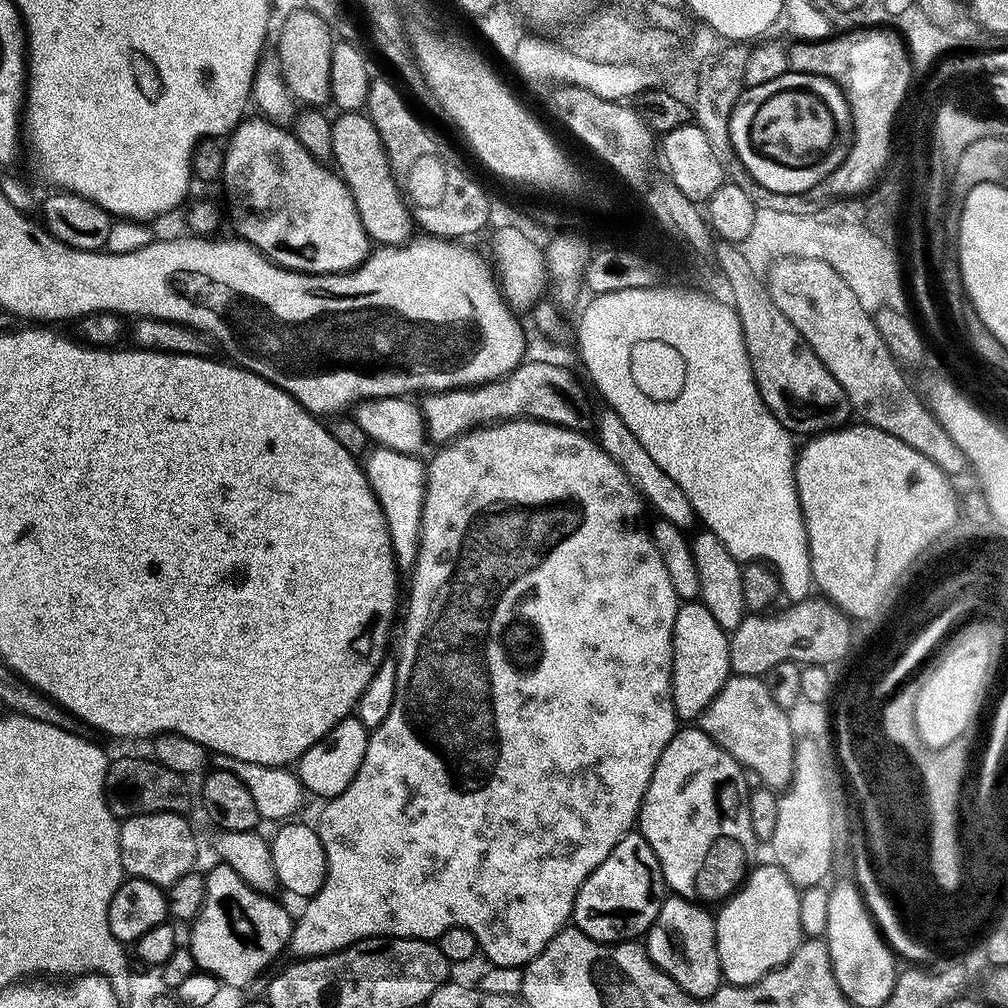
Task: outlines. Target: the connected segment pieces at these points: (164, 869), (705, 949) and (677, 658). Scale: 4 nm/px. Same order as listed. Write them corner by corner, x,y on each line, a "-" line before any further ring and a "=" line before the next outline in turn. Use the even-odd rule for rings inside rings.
159,812
121,819
120,857
125,873
131,879
154,882
166,890
178,878
193,871
197,867
196,832
188,818
178,812
=
669,895
660,905
658,918
646,933
646,951
652,963
674,978
680,989
697,998
713,996
722,984
716,949
716,922
713,913
704,908
707,907
697,901
=
684,602
677,607
672,635
672,705
677,717
684,722
692,722
699,717
716,696
716,691
733,675
728,649
729,633
714,620
707,606
701,602

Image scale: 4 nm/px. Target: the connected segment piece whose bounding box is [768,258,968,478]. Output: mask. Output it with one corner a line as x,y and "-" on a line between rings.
781,258
778,261
775,261
768,270
768,275
770,274
770,278
768,276
768,285
769,289
772,292
772,298
784,312
784,315
794,326
796,326
796,330
800,332
801,336
805,338
805,341
808,345
810,345
811,349
815,352
816,356
820,358
821,362
830,370
832,376
838,380
840,386
842,386
848,404
851,406
851,409
856,413
858,412
859,416
857,416
863,423
868,423
871,425
872,428
880,429
884,433
890,434
892,437
898,438
899,441
906,442
908,446
912,449
917,449
920,454
924,457
928,457
934,462
936,465
939,466
945,472
945,475
949,477
956,478
956,475
962,473
966,466
968,467
968,459
967,453
965,449
960,448
952,442
952,438
948,436
948,432
944,430
936,421
935,417
933,416
929,407
925,404
925,401
912,390
911,386
908,384
905,376
902,374
901,365
899,361
893,357
890,350
888,350
888,346
886,342
884,342
884,338
882,338
880,332
878,332
878,328
874,322
873,315
865,310
864,306
861,306
860,300
856,294
853,292
852,285
846,283
843,277
832,268
831,265
828,265
826,262
822,261
821,259
804,259
804,258

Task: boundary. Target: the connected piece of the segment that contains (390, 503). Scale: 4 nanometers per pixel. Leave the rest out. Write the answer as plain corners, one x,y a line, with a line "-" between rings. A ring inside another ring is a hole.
381,446
373,447
366,456
368,481
384,511
390,542
396,555
396,567
401,570
411,569
415,565
416,555
420,549
420,527
426,483
426,464
420,459
419,455
408,455

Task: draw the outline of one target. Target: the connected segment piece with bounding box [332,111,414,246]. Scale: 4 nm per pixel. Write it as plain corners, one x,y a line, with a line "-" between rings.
363,111
346,112
337,117
332,120
334,168
354,198
358,218
362,218
362,226
369,241
380,246
408,243
414,236
414,216
396,177
392,174
378,130

